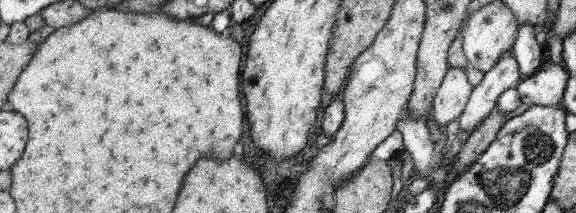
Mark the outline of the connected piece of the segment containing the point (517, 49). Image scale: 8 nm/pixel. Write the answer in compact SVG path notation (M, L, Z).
M530 22L518 24L517 34L511 51L516 58L522 77L528 77L544 65L547 59L544 46L538 44L534 26Z

